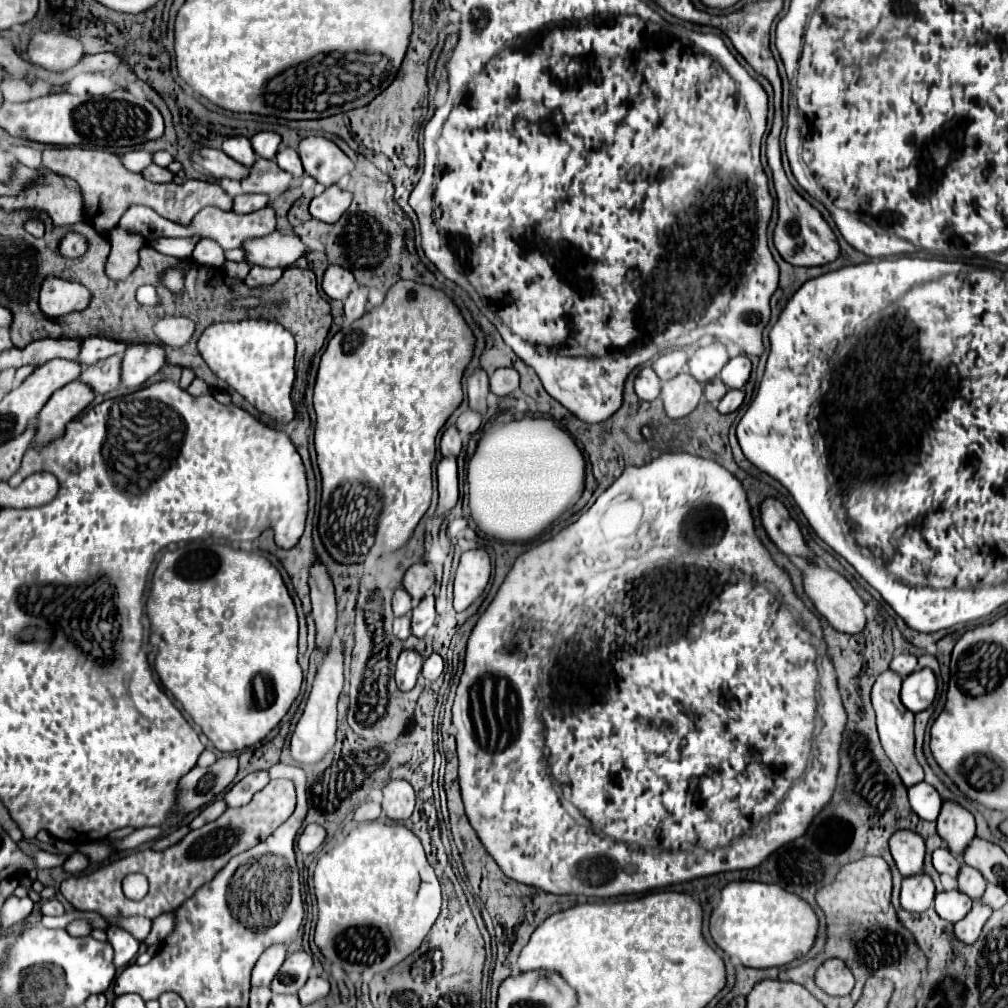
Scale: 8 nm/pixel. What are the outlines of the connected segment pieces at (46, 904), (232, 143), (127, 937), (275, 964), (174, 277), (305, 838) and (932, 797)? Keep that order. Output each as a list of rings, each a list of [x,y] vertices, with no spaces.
[[[51,898],[51,900],[43,900],[41,902],[41,912],[43,914],[51,914],[51,916],[59,916],[59,914],[65,912],[65,908],[57,898]]]
[[[245,136],[227,138],[227,140],[223,142],[221,150],[223,150],[229,158],[233,158],[235,162],[241,162],[241,164],[247,166],[247,168],[249,168],[249,166],[253,164],[253,160],[255,160],[255,152],[253,152],[253,148],[251,148],[251,142],[249,142],[249,138],[245,138]]]
[[[109,926],[107,928],[107,940],[115,950],[115,958],[113,964],[117,968],[125,968],[127,964],[131,964],[139,952],[139,940],[133,938],[127,930],[119,928],[119,926]]]
[[[271,946],[267,948],[261,958],[257,960],[253,974],[251,974],[251,986],[271,986],[275,974],[279,972],[281,964],[287,958],[287,946]]]
[[[167,270],[163,282],[165,282],[165,286],[167,286],[169,290],[181,292],[181,288],[183,288],[183,276],[181,276],[181,270]]]
[[[309,824],[309,826],[303,830],[303,834],[299,836],[297,846],[299,846],[299,850],[301,850],[303,854],[311,854],[311,852],[315,852],[315,850],[321,846],[323,838],[325,838],[325,828],[321,828],[319,824]]]
[[[919,782],[909,788],[909,804],[913,812],[923,820],[937,820],[943,806],[937,790],[927,782]]]

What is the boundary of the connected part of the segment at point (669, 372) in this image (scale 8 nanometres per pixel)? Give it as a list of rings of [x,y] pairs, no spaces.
[[[671,350],[653,360],[651,368],[661,380],[669,380],[687,368],[687,354],[683,350]]]

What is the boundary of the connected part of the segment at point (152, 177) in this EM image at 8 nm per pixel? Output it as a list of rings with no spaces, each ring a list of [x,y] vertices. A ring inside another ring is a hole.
[[[155,164],[147,166],[143,172],[143,178],[149,180],[149,182],[171,182],[173,180],[173,174],[167,170],[167,168],[159,168]]]

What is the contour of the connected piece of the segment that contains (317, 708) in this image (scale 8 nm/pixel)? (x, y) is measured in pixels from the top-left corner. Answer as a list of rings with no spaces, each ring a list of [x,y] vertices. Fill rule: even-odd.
[[[335,644],[323,658],[305,712],[301,716],[301,720],[297,722],[297,728],[291,736],[291,758],[299,764],[317,764],[321,762],[331,748],[335,746],[335,732],[337,732],[337,698],[343,690],[343,652],[341,648]]]

